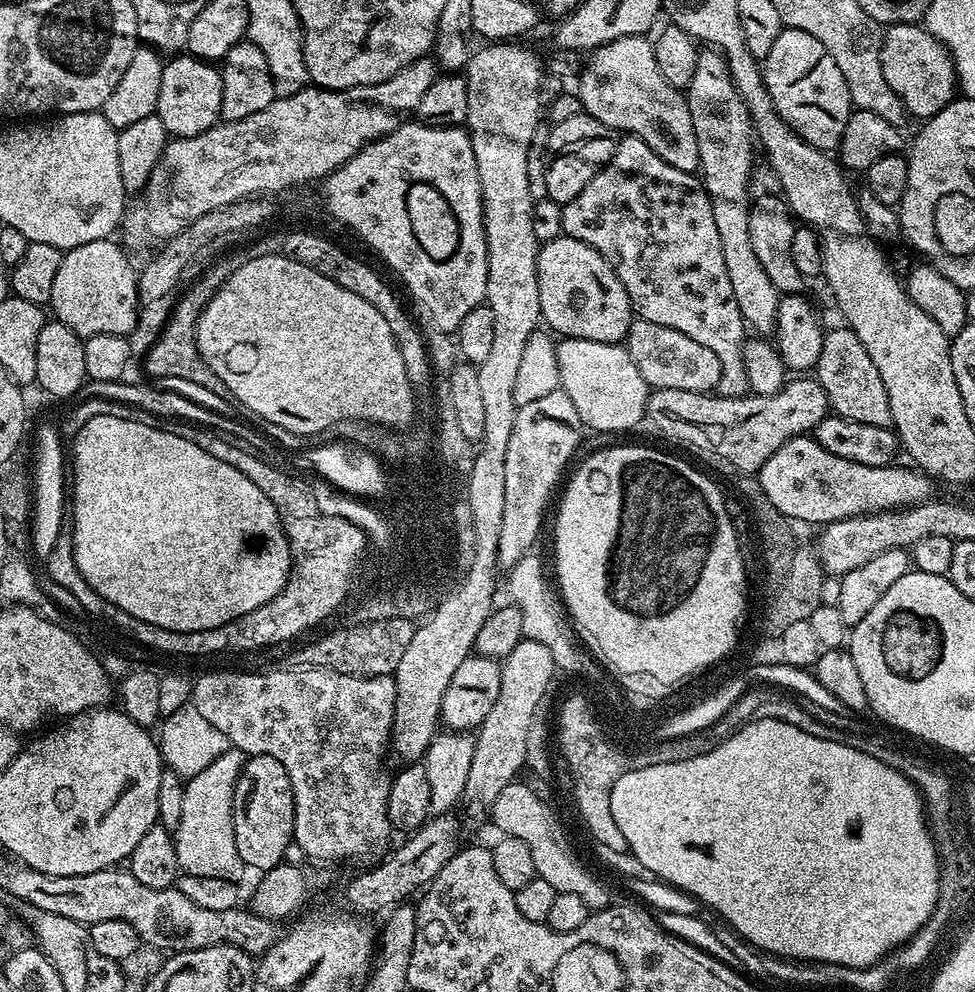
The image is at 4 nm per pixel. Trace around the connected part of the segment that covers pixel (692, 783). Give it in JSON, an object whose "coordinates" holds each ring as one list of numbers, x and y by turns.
{"coordinates":[[762,718,761,720,752,720,749,724,744,724,740,729,728,736,718,746,714,746,709,752,703,752,696,758,690,758,688,761,666,762,664,765,646,766,644,769,630,769,616,779,610,794,610,814,614,822,618,822,618,830,622,830,622,838,626,838,628,843,628,852,636,855,636,860,645,868,645,873,659,878,661,881,675,888,683,889,690,895,696,897,701,905,709,904,716,912,721,912,729,920,731,927,735,929,741,937,744,938,753,947,762,953,769,953,775,957,787,958,793,962,811,962,813,964,837,964,838,966,868,968,877,965,885,959,884,956,893,950,900,948,911,940,912,936,931,917,932,911,936,906,936,900,939,898,941,883,941,865,939,854,936,850,935,842,929,832,929,821,926,819,926,803,921,791,908,779,904,773,896,768,886,766,878,758,870,758,862,750,854,750,854,746,846,746,842,742,830,742,826,738,814,738,814,734,806,734,806,730,798,730,798,726,790,726,790,722,782,722,774,718]]}

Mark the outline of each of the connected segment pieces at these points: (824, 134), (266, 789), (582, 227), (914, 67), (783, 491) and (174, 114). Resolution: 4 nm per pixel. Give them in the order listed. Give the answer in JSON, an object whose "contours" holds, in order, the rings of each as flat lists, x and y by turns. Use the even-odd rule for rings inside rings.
{"contours":[[[784,27,763,60,762,71,776,113,810,146,827,153,839,149,846,122,854,109,846,78,842,78,842,70,838,70,834,58,826,54,826,46,806,34,806,30]],[[248,756,245,759,232,799,232,821,238,858,242,858,245,866,257,868,257,873,263,874,285,863,287,856,284,855,294,844,294,794,290,774,286,774,286,766,278,758]],[[625,135,616,145,616,152,605,168,600,168,590,182,570,203,562,207,563,235,586,242,618,274,618,282,626,290,633,313,641,320,658,322,658,326,670,326,686,338,694,338,718,354,722,369,722,382,714,392,717,396,747,396,747,366,744,362,746,325,734,302,734,290,730,290,730,277,726,275,726,262,722,258,722,238,718,238,718,226,714,223,712,197,704,190,703,183,693,173,683,172,670,162,658,158,646,142,636,136]],[[919,23,891,25,884,33,880,57,882,58,882,74,886,77,886,82,890,82,890,90,898,94,898,98,904,104,905,113,909,117,927,118,938,114,938,110,946,107,957,95,956,67,952,64,952,55,940,41,935,40,928,33,927,28]],[[811,435,793,436,760,468,759,491,789,521,805,520,823,526,848,516,871,516,873,512,890,512,911,508,933,499,934,481,915,467,875,468,830,454]],[[176,54,162,70,162,87,158,93,156,116,169,137,194,138,221,123,222,78,220,68,191,54]]]}

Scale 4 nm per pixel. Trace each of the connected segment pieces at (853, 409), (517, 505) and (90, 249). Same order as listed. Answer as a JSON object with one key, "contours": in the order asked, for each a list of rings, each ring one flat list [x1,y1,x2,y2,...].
{"contours":[[[839,326,833,330,825,331,824,341,822,342,822,354,818,354,818,362,814,369,814,378,826,390,831,411,837,416,862,422,866,426,882,426,892,428,894,421,890,410,890,398,886,386,882,382,882,374,878,374,878,366,874,366,874,358,866,354,866,346,858,342,858,334,854,334,851,328]],[[562,390,551,392,534,402,526,402,526,406,516,409,514,431,510,434,510,446,506,446,506,502,502,502,502,534,498,534,498,554,496,563,501,569,510,570,524,555,531,553,532,543,540,536,540,527,544,524,544,511,548,508,548,499,557,491,564,467,568,459,576,452,580,444,582,425,578,418,578,409,570,402,570,394]],[[115,239,86,242,84,248,67,249,60,263,60,272,54,278,50,312,55,319,74,328,82,338,92,335,120,335,127,337,133,331,134,322,140,316,140,300,137,287,134,287,134,270,124,264,124,252,116,248]]]}

